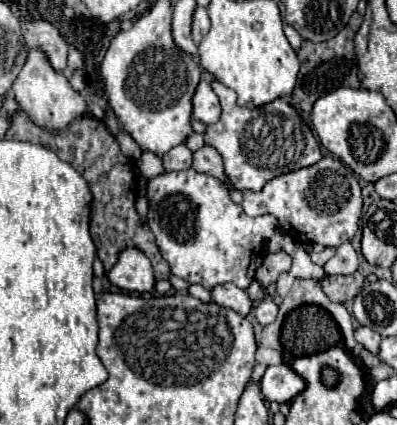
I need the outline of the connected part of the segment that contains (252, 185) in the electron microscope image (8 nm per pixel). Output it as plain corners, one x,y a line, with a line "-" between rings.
212,74
212,90
220,96
222,116
216,124
210,124
204,132
204,142
216,148
224,160
226,184
232,190
252,190
260,192
264,184
280,174
300,170
304,166
312,166
322,158
320,146
308,126
302,122
298,110
286,100
278,98
260,108
242,108
236,104
234,90
226,88

